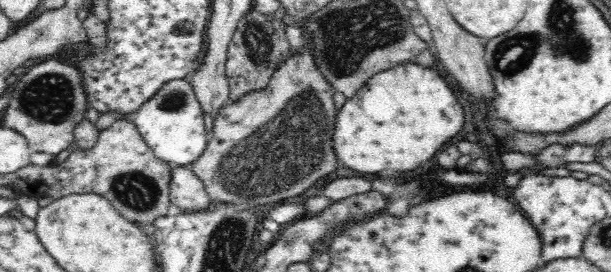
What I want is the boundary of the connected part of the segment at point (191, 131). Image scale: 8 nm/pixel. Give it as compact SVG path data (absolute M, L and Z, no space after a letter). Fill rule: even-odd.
M173 79L165 83L131 117L156 157L171 166L188 167L202 155L202 151L208 145L208 133L204 126L204 110L188 79Z

